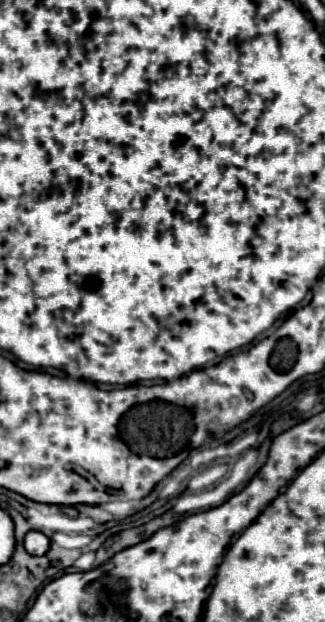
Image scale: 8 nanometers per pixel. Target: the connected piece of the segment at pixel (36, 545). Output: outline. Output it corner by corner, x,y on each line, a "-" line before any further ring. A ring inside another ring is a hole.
28,532
26,538
24,538
24,548
28,554
34,554
34,556
44,556
50,548
50,538
44,536
42,532

